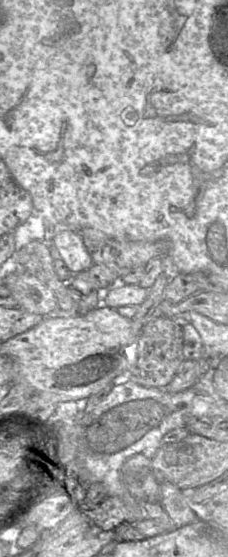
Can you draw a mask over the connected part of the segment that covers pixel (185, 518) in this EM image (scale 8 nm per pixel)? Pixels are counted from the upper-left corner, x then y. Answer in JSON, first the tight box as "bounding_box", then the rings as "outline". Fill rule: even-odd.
{"bounding_box":[160,482,196,528],"outline":[[[170,482],[160,483],[160,504],[176,528],[196,519],[194,503],[188,492]]]}

